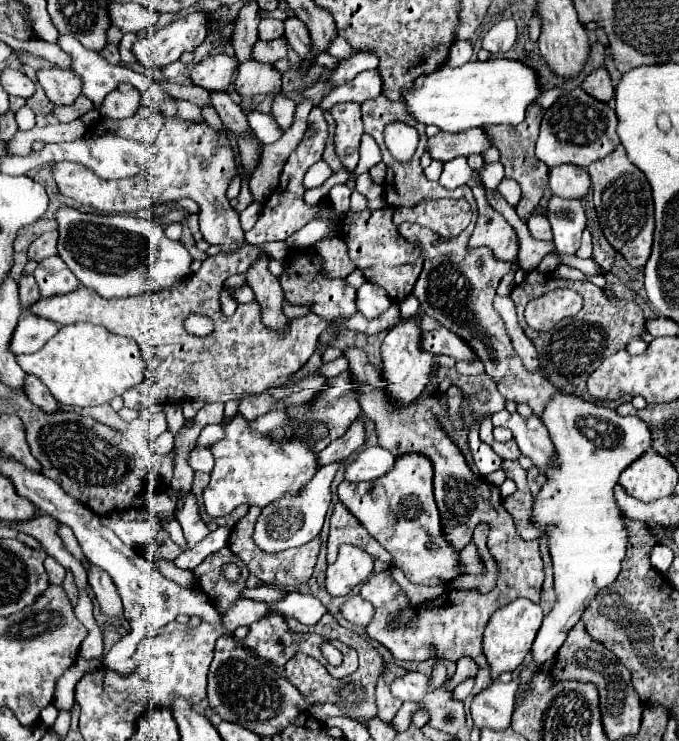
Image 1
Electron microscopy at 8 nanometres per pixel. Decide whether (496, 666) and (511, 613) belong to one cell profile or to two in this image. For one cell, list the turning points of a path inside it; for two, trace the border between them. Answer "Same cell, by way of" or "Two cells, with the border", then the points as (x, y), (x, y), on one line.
Same cell, by way of (496, 665)

